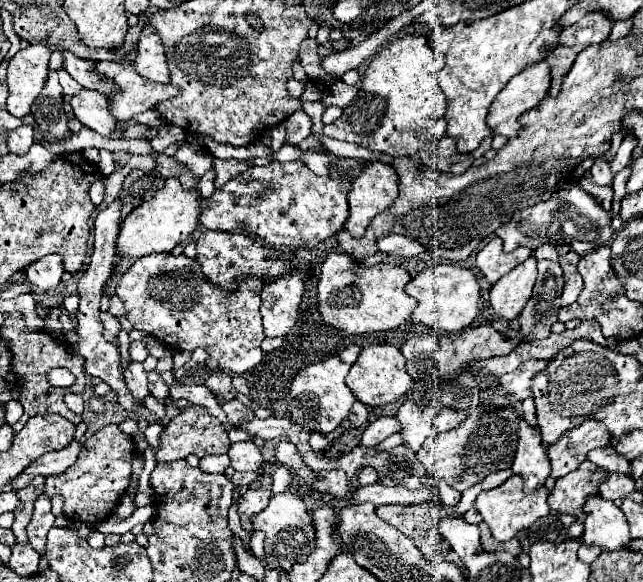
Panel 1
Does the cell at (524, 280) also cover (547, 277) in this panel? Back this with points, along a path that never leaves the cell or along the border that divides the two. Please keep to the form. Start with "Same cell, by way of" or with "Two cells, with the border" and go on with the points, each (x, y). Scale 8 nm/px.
Two cells, with the border (518, 318), (518, 315), (520, 315), (522, 309), (524, 309), (526, 303), (530, 300), (530, 297), (533, 295), (533, 288), (538, 276), (537, 260)

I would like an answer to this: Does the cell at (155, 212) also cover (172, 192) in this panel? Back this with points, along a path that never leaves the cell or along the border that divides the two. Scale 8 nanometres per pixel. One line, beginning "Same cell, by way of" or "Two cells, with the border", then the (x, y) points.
Same cell, by way of (161, 203)

